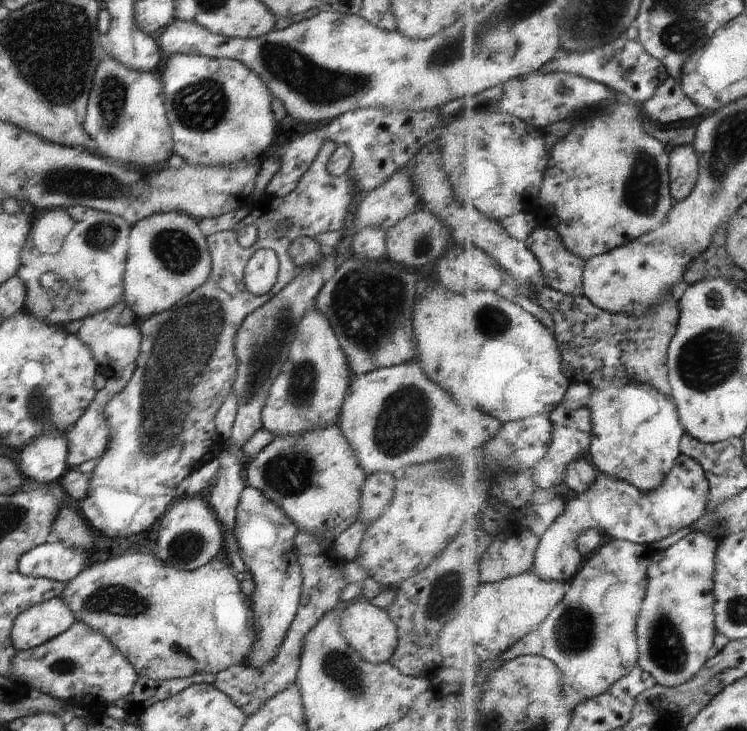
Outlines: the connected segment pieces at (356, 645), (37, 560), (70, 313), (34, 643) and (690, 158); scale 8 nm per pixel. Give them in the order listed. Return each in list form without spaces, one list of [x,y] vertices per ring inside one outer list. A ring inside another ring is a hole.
[[[362,598],[345,604],[341,612],[341,631],[346,642],[364,660],[374,664],[388,663],[398,644],[398,629],[388,613]]]
[[[58,540],[24,553],[18,559],[17,569],[25,577],[44,577],[67,583],[88,566],[89,557],[90,554]]]
[[[80,205],[64,210],[74,221],[74,228],[64,238],[60,252],[55,255],[41,253],[32,242],[32,224],[22,246],[21,263],[15,274],[25,284],[26,289],[22,312],[29,313],[48,324],[62,326],[70,321],[79,321],[87,316],[107,311],[123,301],[123,276],[129,247],[129,232],[132,227],[121,216]]]
[[[60,597],[31,606],[21,612],[11,628],[11,643],[17,651],[36,648],[62,634],[76,621]]]
[[[694,145],[676,147],[671,152],[671,184],[674,198],[683,201],[697,190],[701,179],[701,157]]]

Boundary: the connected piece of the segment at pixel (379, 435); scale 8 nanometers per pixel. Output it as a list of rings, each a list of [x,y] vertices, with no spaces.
[[[417,360],[353,376],[336,424],[353,448],[356,460],[366,475],[395,475],[410,465],[461,458],[468,450],[474,450],[476,454],[476,450],[498,435],[504,426],[498,417],[482,409],[461,409],[441,386],[422,372]]]

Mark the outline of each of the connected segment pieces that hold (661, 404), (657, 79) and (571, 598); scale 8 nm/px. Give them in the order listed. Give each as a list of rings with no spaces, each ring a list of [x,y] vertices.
[[[634,383],[626,385],[611,385],[608,388],[593,388],[591,409],[593,412],[594,430],[593,443],[589,458],[597,468],[602,468],[608,474],[620,476],[630,484],[644,492],[660,489],[671,473],[677,460],[683,455],[682,441],[685,438],[685,426],[681,421],[679,406],[675,398],[663,393],[650,383]]]
[[[625,35],[613,40],[603,47],[580,54],[563,56],[552,62],[552,70],[566,70],[572,74],[584,76],[600,81],[615,92],[624,94],[628,99],[638,104],[644,104],[655,92],[656,88],[671,76],[658,56],[650,52],[647,45],[636,39],[628,39]]]
[[[610,540],[600,552],[596,552],[589,559],[586,560],[584,566],[582,566],[581,571],[575,576],[571,583],[571,589],[568,591],[566,598],[554,609],[554,612],[546,619],[546,622],[542,624],[536,632],[531,632],[525,639],[517,642],[510,650],[504,652],[502,656],[502,663],[514,660],[522,655],[544,655],[546,658],[553,660],[560,668],[564,674],[565,686],[565,696],[567,700],[570,700],[570,706],[572,708],[580,708],[584,706],[586,702],[592,701],[592,698],[598,698],[602,696],[604,692],[608,692],[608,688],[612,688],[620,678],[624,678],[626,674],[630,674],[641,659],[640,646],[638,646],[638,620],[640,620],[640,614],[642,614],[643,604],[647,597],[647,592],[649,591],[650,582],[650,567],[652,566],[652,554],[650,550],[653,548],[649,545],[638,544],[634,541],[627,540]]]

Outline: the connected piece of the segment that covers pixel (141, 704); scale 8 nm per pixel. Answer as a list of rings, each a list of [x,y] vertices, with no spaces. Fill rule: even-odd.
[[[194,673],[182,679],[161,681],[138,677],[132,692],[113,702],[113,705],[124,708],[129,714],[141,715],[149,706],[165,701],[189,686],[200,683],[213,684],[214,679],[215,676],[210,673]]]

